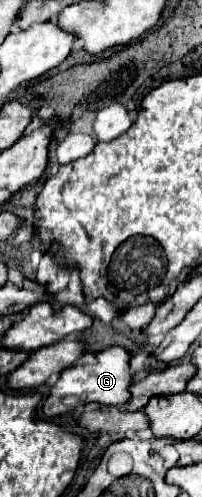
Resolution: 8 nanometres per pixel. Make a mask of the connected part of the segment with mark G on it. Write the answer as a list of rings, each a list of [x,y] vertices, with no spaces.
[[[110,346],[104,348],[96,354],[96,362],[94,364],[84,364],[84,366],[70,366],[66,368],[58,382],[50,388],[48,398],[44,400],[42,412],[44,416],[52,418],[52,416],[60,416],[68,410],[68,406],[64,406],[60,400],[62,396],[78,396],[80,404],[86,402],[98,402],[98,404],[108,404],[108,406],[124,406],[128,402],[128,386],[132,382],[132,374],[130,374],[130,356],[124,348],[120,346]]]

